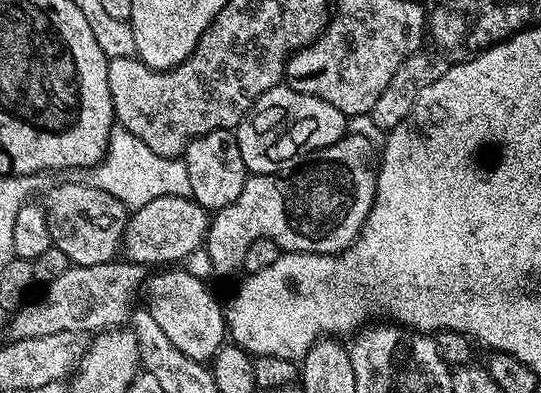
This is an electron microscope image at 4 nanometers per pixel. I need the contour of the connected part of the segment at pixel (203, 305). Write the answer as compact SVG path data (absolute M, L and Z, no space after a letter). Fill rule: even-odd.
M159 269L155 276L145 283L147 303L145 310L157 321L157 326L165 332L165 337L193 361L204 365L210 364L211 358L221 349L227 334L225 307L215 300L215 295L191 271L179 269Z

